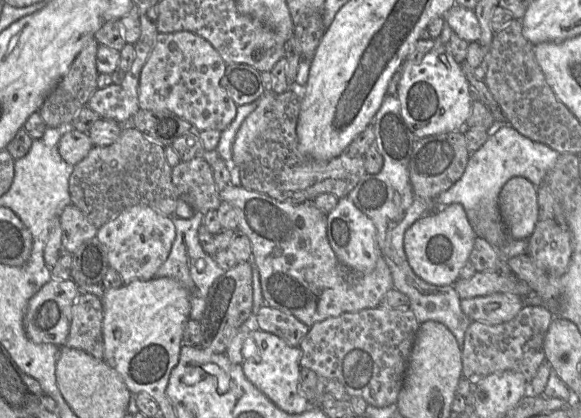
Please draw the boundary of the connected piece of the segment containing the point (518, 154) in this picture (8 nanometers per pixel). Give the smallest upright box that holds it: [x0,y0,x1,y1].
[434,124,559,230]

